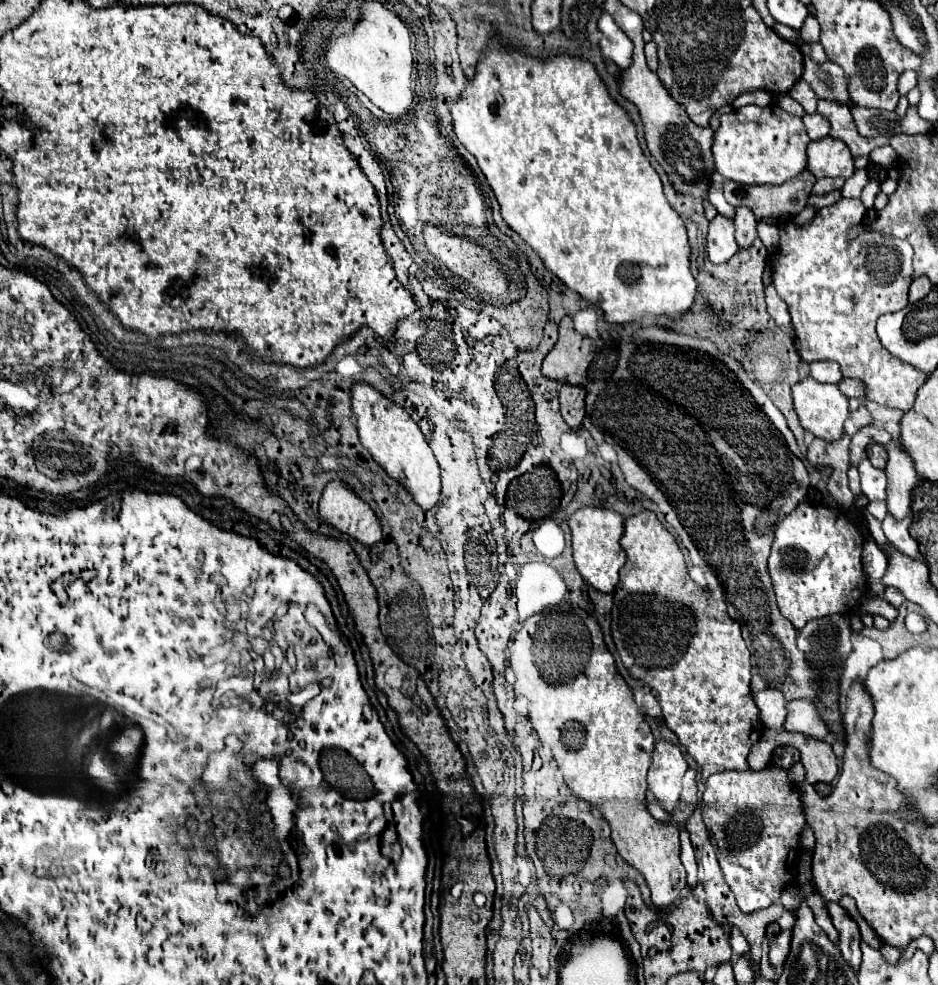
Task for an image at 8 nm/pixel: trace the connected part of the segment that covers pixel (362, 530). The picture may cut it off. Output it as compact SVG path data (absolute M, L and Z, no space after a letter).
M340 481L324 487L318 515L322 523L356 539L364 547L374 547L382 539L380 521L374 511Z

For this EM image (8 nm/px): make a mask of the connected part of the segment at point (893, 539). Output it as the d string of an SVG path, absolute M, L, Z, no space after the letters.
M886 517L884 521L882 521L882 529L884 529L884 535L886 535L886 539L900 551L900 553L904 553L904 555L908 555L908 557L920 557L920 553L918 553L918 543L910 537L910 533L908 533L908 527L912 525L912 517L906 517L904 521L900 521L900 523L896 523L894 521L894 517Z

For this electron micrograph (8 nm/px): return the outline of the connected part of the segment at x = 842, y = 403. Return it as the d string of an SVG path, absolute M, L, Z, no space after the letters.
M808 377L792 387L792 397L794 397L794 409L798 413L804 431L810 431L814 437L824 439L826 443L832 443L844 435L842 425L850 411L848 411L848 399L838 391L836 385L822 385L812 377Z

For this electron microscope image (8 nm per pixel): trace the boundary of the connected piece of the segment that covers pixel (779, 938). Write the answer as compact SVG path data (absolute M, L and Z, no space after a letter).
M786 929L786 931L780 931L776 937L770 939L770 951L768 951L768 957L770 957L770 965L774 969L780 969L786 955L788 955L788 949L790 949L790 935L792 931Z

